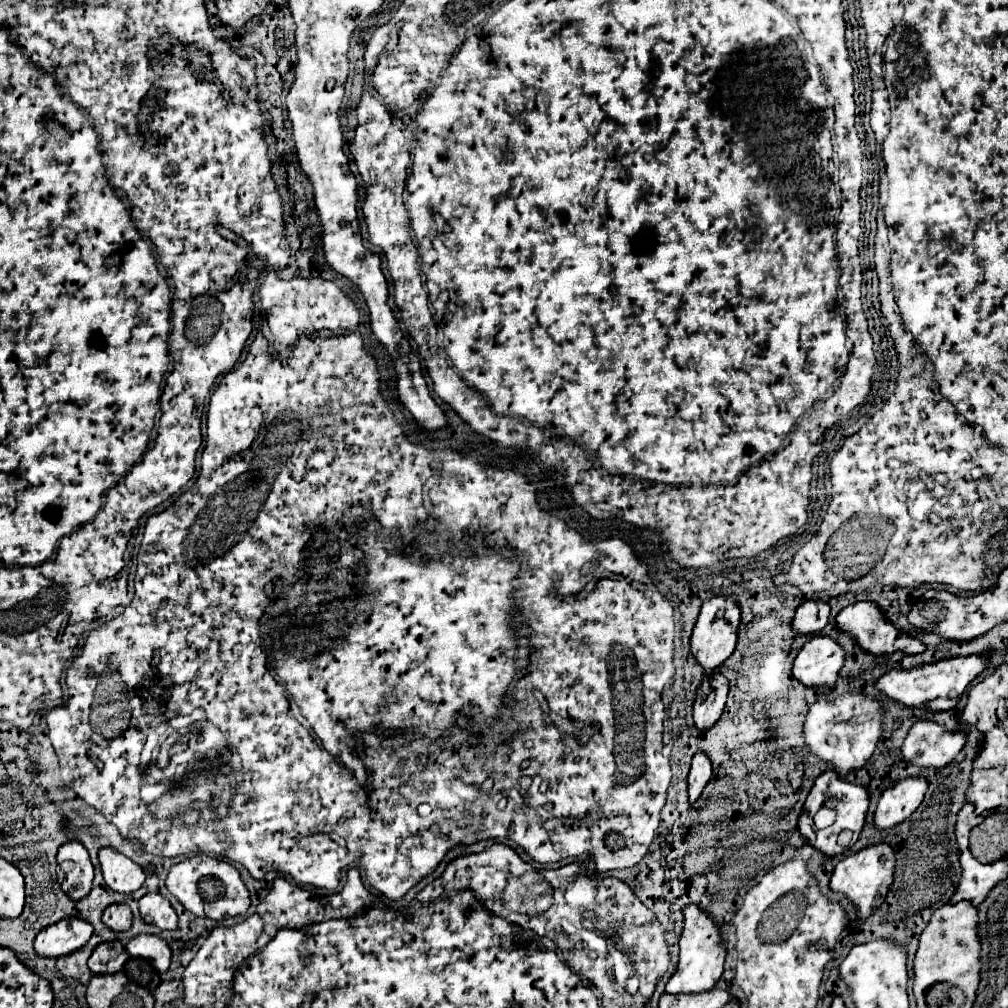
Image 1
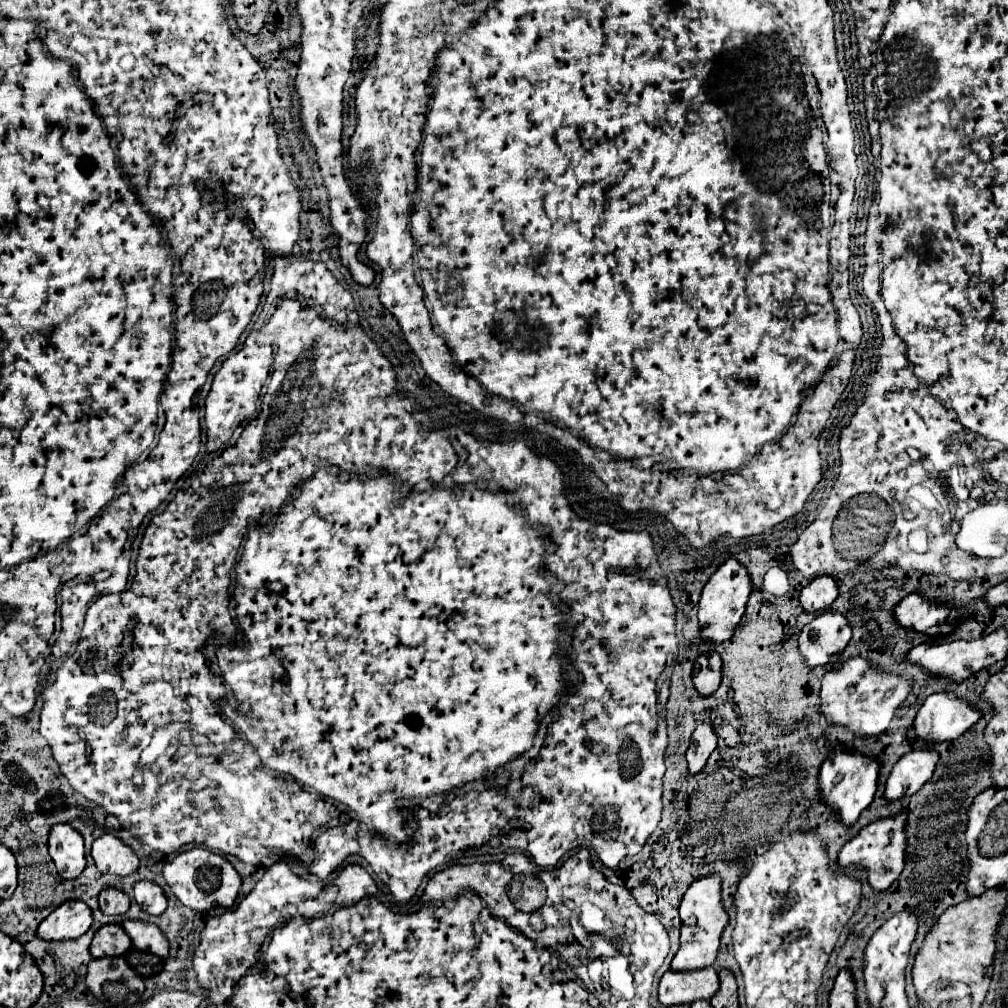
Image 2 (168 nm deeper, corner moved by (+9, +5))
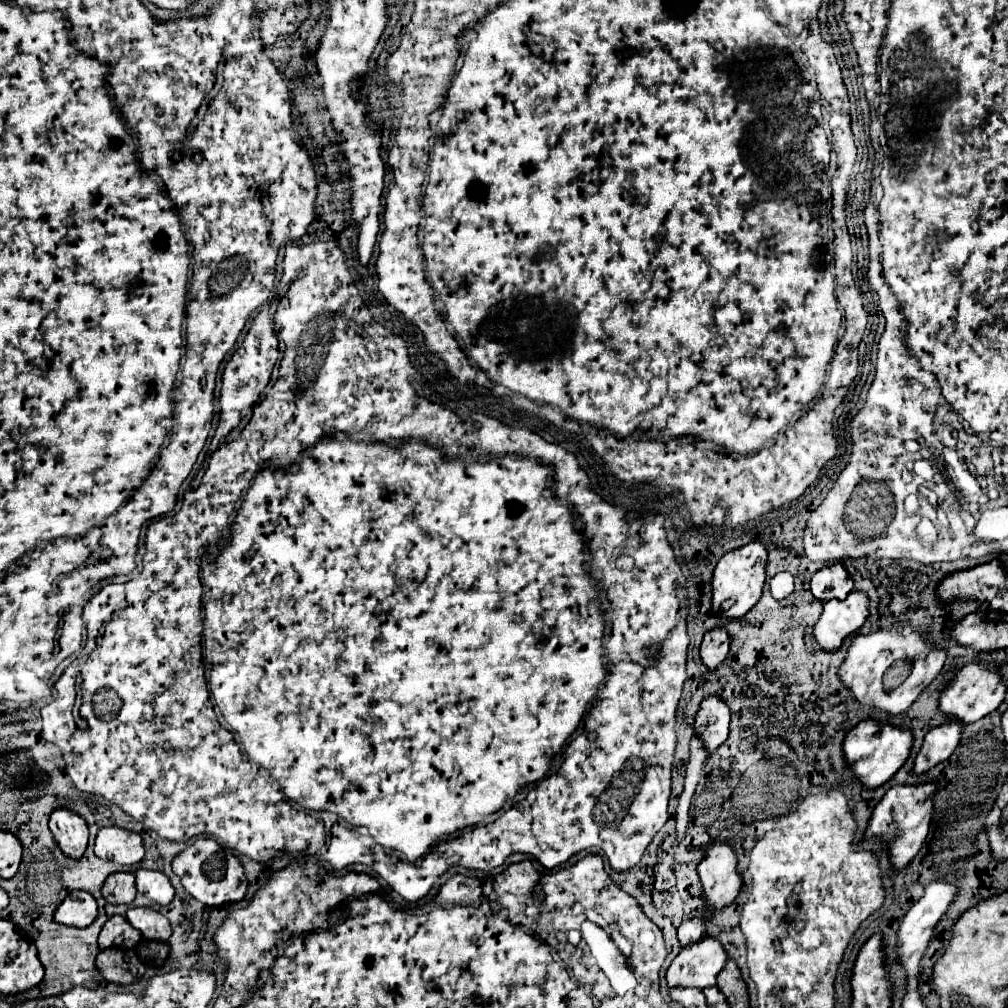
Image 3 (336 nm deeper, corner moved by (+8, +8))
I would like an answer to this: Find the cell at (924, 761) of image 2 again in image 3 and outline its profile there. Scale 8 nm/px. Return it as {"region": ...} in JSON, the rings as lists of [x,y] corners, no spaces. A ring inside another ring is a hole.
{"region":[[[956,720],[932,728],[924,738],[920,754],[916,756],[914,772],[922,774],[922,772],[930,770],[932,766],[944,762],[960,744],[962,728],[964,728],[964,724],[958,724]]]}

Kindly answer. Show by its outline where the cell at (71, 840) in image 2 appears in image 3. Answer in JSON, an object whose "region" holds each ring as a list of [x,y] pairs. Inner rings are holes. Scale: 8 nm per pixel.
{"region":[[[56,808],[50,814],[50,830],[60,850],[70,858],[80,858],[88,844],[88,824],[68,808]]]}

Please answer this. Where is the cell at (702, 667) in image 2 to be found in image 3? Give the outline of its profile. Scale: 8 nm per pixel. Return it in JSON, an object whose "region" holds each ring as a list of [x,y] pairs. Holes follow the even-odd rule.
{"region":[[[714,628],[714,630],[706,632],[704,640],[702,640],[702,646],[700,646],[702,662],[710,670],[714,670],[728,656],[728,646],[730,646],[730,636],[724,628]]]}

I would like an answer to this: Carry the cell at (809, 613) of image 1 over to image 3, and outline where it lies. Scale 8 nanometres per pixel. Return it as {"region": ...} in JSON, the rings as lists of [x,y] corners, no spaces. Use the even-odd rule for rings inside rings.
{"region":[[[838,562],[838,564],[832,564],[832,566],[826,566],[826,568],[818,570],[814,574],[810,586],[812,586],[812,594],[818,600],[828,602],[832,598],[844,600],[852,592],[854,582],[852,582],[848,570]]]}

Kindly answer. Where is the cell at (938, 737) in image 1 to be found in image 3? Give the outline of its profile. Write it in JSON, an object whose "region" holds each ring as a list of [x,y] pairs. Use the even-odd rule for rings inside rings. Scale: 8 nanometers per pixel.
{"region":[[[974,662],[974,664],[966,664],[956,674],[956,678],[946,684],[940,696],[940,710],[954,720],[970,724],[994,712],[1002,704],[1004,694],[1006,694],[1006,684],[1000,676],[1000,666],[996,662]]]}

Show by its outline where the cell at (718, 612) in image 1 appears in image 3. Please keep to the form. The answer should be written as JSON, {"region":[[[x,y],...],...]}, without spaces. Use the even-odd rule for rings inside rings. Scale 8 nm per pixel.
{"region":[[[750,542],[738,550],[724,554],[714,570],[712,610],[716,614],[720,610],[728,618],[744,616],[762,596],[762,588],[764,588],[764,580],[766,580],[766,562],[768,562],[768,552],[766,552],[764,544],[760,544],[760,542]]]}

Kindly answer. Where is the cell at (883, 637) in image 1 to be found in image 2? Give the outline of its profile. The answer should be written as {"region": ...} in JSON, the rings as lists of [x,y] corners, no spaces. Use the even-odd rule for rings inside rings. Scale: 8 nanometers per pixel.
{"region":[[[917,593],[901,599],[893,609],[893,617],[903,629],[915,629],[927,637],[941,635],[941,623],[945,623],[947,615],[947,607],[933,605],[921,599]]]}

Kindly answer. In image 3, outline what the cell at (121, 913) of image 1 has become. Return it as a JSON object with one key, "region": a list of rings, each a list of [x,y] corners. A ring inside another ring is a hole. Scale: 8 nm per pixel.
{"region":[[[116,872],[110,874],[104,882],[102,896],[110,904],[132,904],[136,896],[136,884],[132,872]]]}

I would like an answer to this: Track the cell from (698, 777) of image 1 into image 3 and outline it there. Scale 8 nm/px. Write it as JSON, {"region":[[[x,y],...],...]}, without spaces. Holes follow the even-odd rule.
{"region":[[[720,696],[704,698],[696,714],[696,732],[710,752],[714,752],[728,738],[728,724],[730,708],[726,702]]]}

